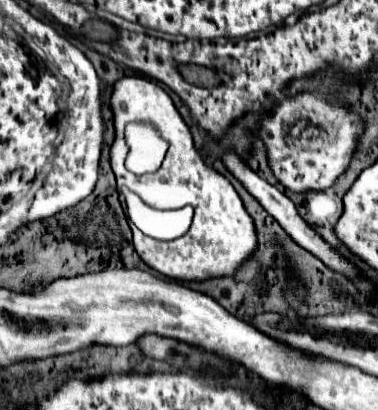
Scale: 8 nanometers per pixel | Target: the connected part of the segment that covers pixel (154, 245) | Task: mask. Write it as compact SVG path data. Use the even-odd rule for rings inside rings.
M125 76L119 78L113 84L113 92L109 98L109 108L113 112L113 126L115 126L115 140L109 150L109 162L111 170L117 178L117 190L129 188L135 194L139 194L149 206L155 208L181 208L185 204L191 204L195 208L193 224L187 232L187 236L171 240L171 242L159 242L149 236L143 236L133 224L133 246L139 258L159 274L165 274L173 280L185 280L185 282L203 282L209 278L221 278L221 276L233 276L237 268L253 256L257 250L257 232L251 216L243 208L243 202L231 182L215 172L211 166L203 162L199 152L193 146L191 132L187 124L181 120L177 108L173 106L171 96L149 78L141 76ZM131 120L143 120L151 122L159 128L161 136L169 142L169 150L165 156L163 166L153 174L135 176L127 172L125 158L127 158L127 142L125 142L125 124Z

